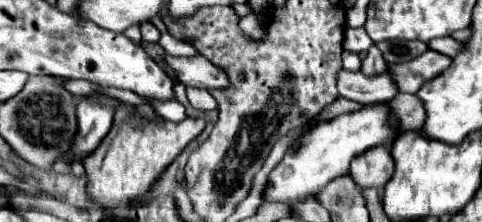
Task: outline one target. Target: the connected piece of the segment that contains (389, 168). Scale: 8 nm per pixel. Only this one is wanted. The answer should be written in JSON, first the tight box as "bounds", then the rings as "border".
{"bounds":[350,146,394,188],"border":[[[386,146],[368,148],[364,154],[358,154],[350,162],[350,174],[358,186],[384,188],[384,184],[394,174],[394,162],[390,150]]]}

